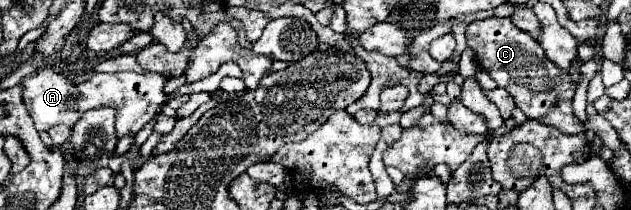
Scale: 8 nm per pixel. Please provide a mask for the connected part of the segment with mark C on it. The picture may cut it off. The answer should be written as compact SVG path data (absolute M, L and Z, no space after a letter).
M486 18L474 20L466 28L468 44L474 48L476 58L484 68L490 70L490 76L500 88L504 88L516 102L516 106L528 116L544 124L550 124L564 134L582 134L584 124L572 112L572 98L576 92L576 82L568 72L554 66L532 34L518 30L510 18Z

